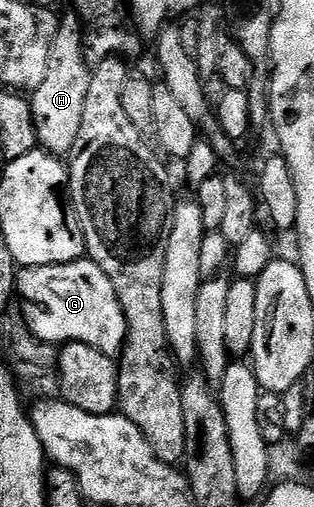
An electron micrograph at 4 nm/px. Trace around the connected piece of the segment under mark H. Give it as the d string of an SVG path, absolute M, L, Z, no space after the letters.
M77 17L61 19L56 36L50 39L48 72L40 88L32 91L30 107L34 113L34 128L41 149L55 155L66 156L73 151L76 136L80 136L80 120L84 116L84 96L92 73L82 49L82 30Z

